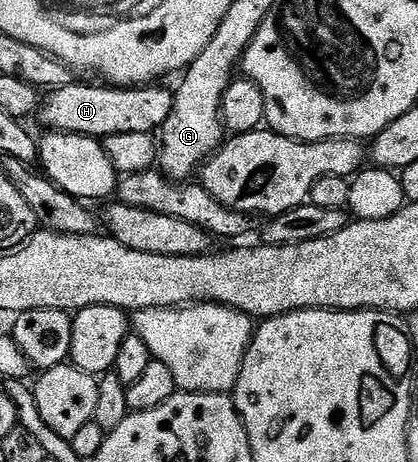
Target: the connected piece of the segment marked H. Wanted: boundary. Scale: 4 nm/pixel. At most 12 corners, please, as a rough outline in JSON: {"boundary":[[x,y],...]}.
{"boundary":[[74,82],[40,101],[46,129],[104,138],[156,133],[161,86]]}

